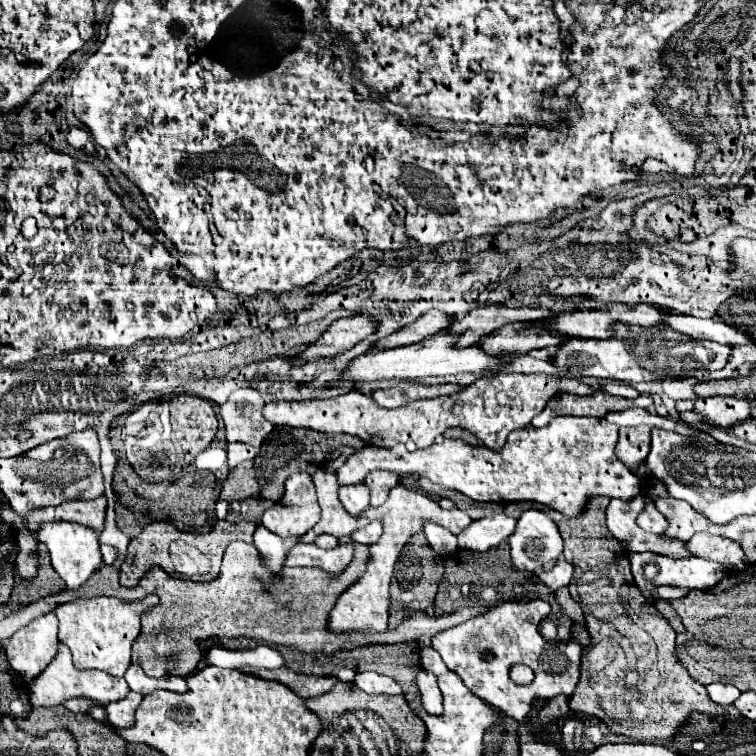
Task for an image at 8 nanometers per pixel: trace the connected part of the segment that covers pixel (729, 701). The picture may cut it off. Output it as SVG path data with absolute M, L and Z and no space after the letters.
M725 683L707 685L707 693L709 693L711 701L717 703L717 705L723 705L723 707L733 705L733 701L741 694L735 685Z

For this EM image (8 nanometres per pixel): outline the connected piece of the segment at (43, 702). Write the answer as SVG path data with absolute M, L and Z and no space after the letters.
M61 645L57 657L51 661L51 665L31 685L29 701L39 701L39 707L57 707L69 699L85 697L85 699L91 699L95 703L109 705L109 703L121 701L129 691L131 689L123 677L113 677L113 675L101 673L101 671L79 671L79 669L75 669L71 663L69 649L65 649L65 645Z

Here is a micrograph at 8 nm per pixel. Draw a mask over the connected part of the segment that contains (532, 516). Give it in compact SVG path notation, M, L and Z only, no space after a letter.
M525 511L509 537L511 561L517 571L539 571L543 563L555 561L563 553L563 539L557 525L541 511Z

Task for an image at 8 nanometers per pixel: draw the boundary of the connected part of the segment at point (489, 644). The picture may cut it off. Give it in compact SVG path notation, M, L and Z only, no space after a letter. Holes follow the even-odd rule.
M541 599L527 603L499 603L483 615L437 633L431 639L431 647L441 655L449 671L455 671L477 697L501 707L503 713L519 721L527 717L537 699L547 701L557 695L571 697L579 681L583 647L577 641L543 639L539 625L549 613L551 605ZM515 663L525 663L533 669L533 685L521 687L509 679L509 667Z

